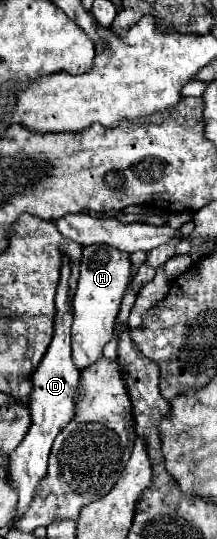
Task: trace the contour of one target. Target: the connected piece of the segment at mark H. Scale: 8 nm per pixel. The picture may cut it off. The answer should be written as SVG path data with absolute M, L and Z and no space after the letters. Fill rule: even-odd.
M86 246L82 248L80 280L72 300L74 324L72 324L72 358L82 370L102 356L104 344L112 338L114 322L120 312L124 292L132 278L132 260L128 252L114 250L114 246Z

